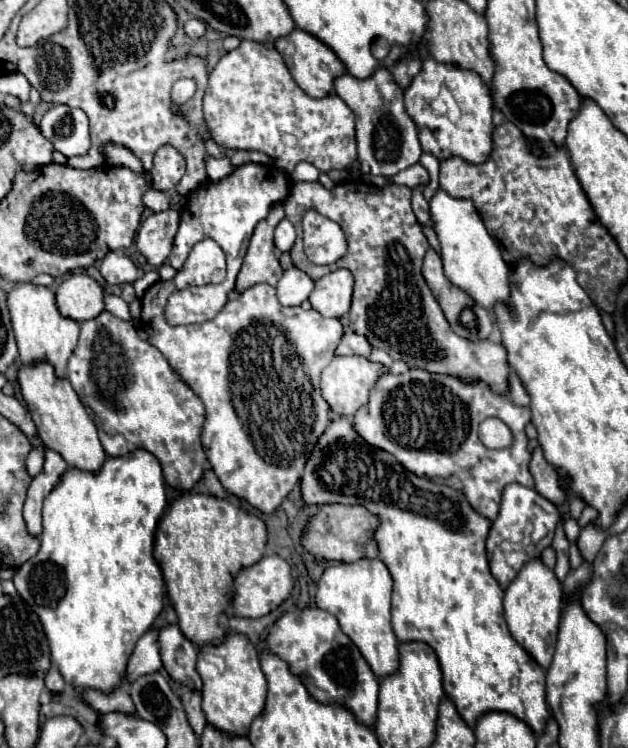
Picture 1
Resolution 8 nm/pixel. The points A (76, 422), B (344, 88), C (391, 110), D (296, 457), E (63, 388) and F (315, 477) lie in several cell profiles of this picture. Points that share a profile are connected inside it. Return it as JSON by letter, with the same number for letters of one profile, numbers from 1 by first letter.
{"A":1,"B":2,"C":2,"D":3,"E":1,"F":4}

